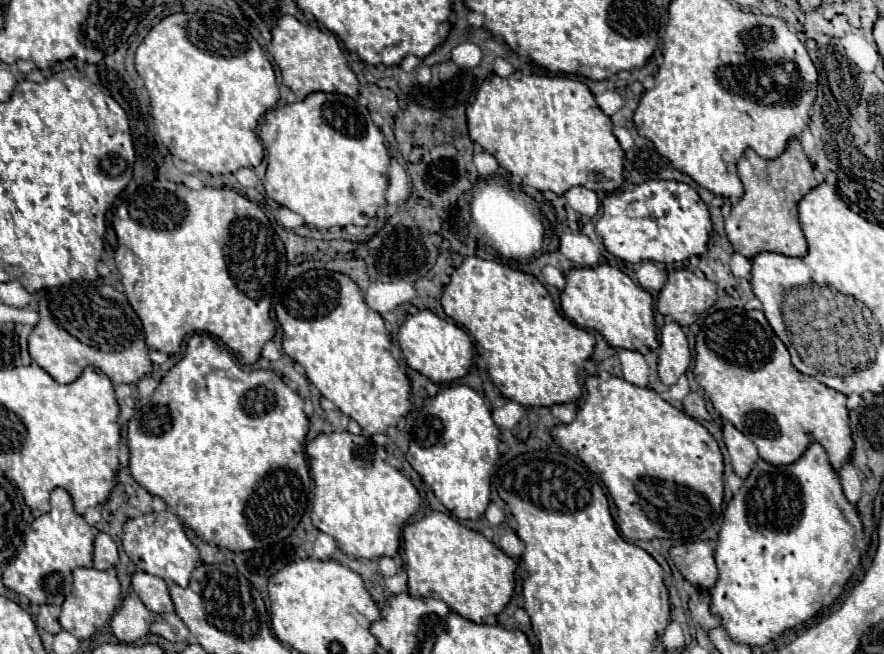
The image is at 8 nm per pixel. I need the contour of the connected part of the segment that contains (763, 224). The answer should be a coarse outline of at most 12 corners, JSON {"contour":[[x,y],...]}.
{"contour":[[800,141],[776,159],[746,149],[744,195],[726,219],[752,259],[806,253],[798,201],[818,185]]}

